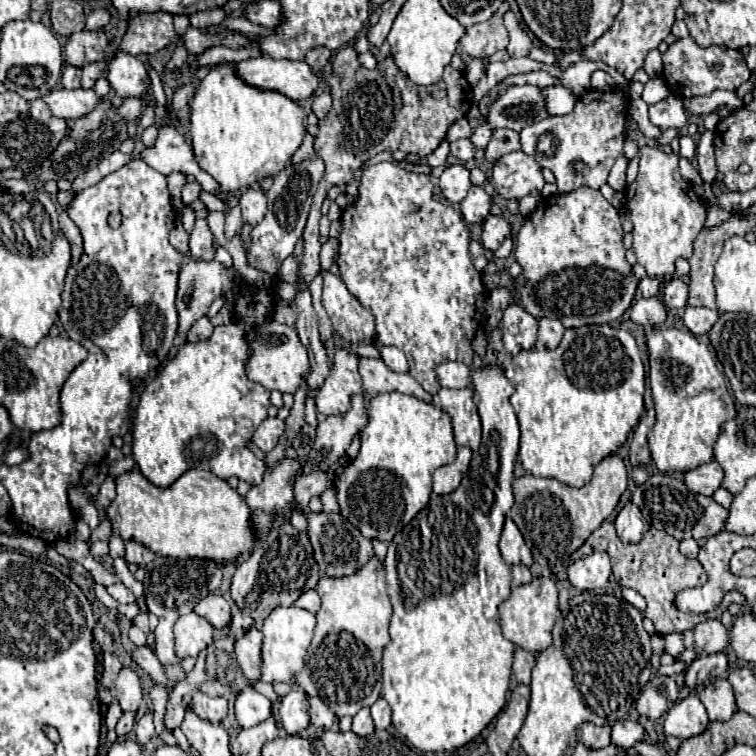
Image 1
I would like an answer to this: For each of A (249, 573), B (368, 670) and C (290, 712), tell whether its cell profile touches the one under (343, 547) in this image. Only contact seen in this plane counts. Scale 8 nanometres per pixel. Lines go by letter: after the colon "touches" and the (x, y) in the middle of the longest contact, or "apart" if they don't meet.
A: touches (313, 554)
B: touches (348, 575)
C: apart

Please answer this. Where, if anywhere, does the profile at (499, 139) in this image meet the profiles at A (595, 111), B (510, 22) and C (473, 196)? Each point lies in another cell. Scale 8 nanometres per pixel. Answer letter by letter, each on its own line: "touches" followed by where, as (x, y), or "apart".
A: touches (519, 140)
B: apart
C: apart

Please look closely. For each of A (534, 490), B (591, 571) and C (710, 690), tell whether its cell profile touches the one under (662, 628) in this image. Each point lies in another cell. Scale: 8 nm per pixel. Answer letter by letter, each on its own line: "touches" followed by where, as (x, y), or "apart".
A: touches (594, 530)
B: touches (609, 558)
C: apart

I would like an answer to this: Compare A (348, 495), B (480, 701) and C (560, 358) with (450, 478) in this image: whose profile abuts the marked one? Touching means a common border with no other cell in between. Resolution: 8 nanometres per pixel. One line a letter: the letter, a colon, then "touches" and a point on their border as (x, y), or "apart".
A: touches (441, 466)
B: touches (460, 481)
C: apart

